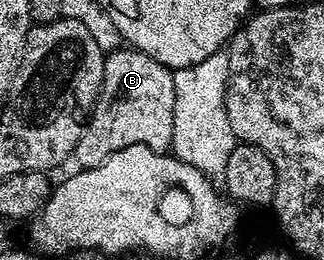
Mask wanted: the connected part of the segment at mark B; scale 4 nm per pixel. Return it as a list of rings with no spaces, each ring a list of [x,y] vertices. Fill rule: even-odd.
[[[120,46],[106,53],[103,61],[103,85],[94,97],[95,109],[90,109],[83,133],[73,153],[80,169],[96,168],[117,150],[134,144],[144,144],[154,152],[167,152],[173,138],[174,78],[172,69],[137,52],[130,46]]]

